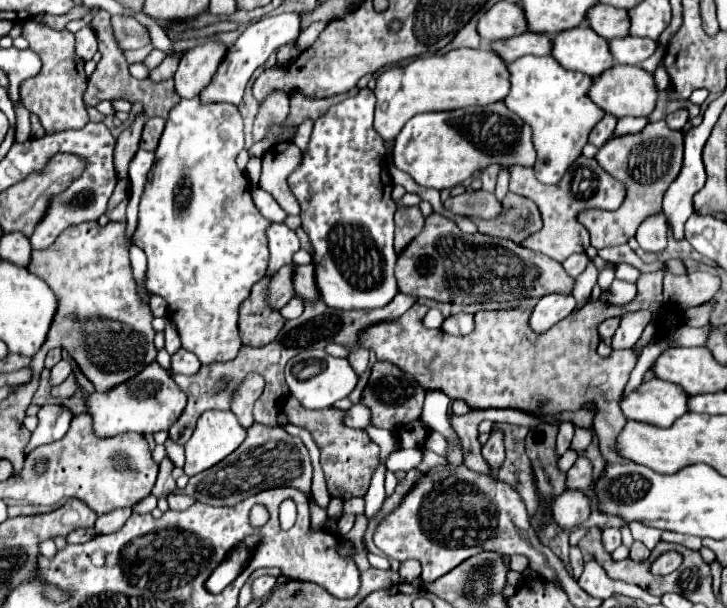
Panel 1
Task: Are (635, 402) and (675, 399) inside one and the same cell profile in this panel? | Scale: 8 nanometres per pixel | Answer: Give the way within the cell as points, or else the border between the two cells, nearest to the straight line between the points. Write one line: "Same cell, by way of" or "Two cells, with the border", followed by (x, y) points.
Same cell, by way of (665, 412)

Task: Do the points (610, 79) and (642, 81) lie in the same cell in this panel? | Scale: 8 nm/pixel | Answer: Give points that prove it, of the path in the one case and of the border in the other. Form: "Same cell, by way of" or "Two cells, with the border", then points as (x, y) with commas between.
Same cell, by way of (626, 77)

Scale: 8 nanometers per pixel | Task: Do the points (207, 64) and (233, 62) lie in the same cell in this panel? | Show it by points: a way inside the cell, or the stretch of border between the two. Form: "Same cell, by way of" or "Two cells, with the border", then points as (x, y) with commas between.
Two cells, with the border (200, 96), (203, 88), (213, 79), (219, 64), (228, 52), (228, 48)

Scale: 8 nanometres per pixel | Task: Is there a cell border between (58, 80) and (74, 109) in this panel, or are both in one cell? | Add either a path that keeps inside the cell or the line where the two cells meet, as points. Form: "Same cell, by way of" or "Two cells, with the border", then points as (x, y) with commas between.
Same cell, by way of (68, 96)

